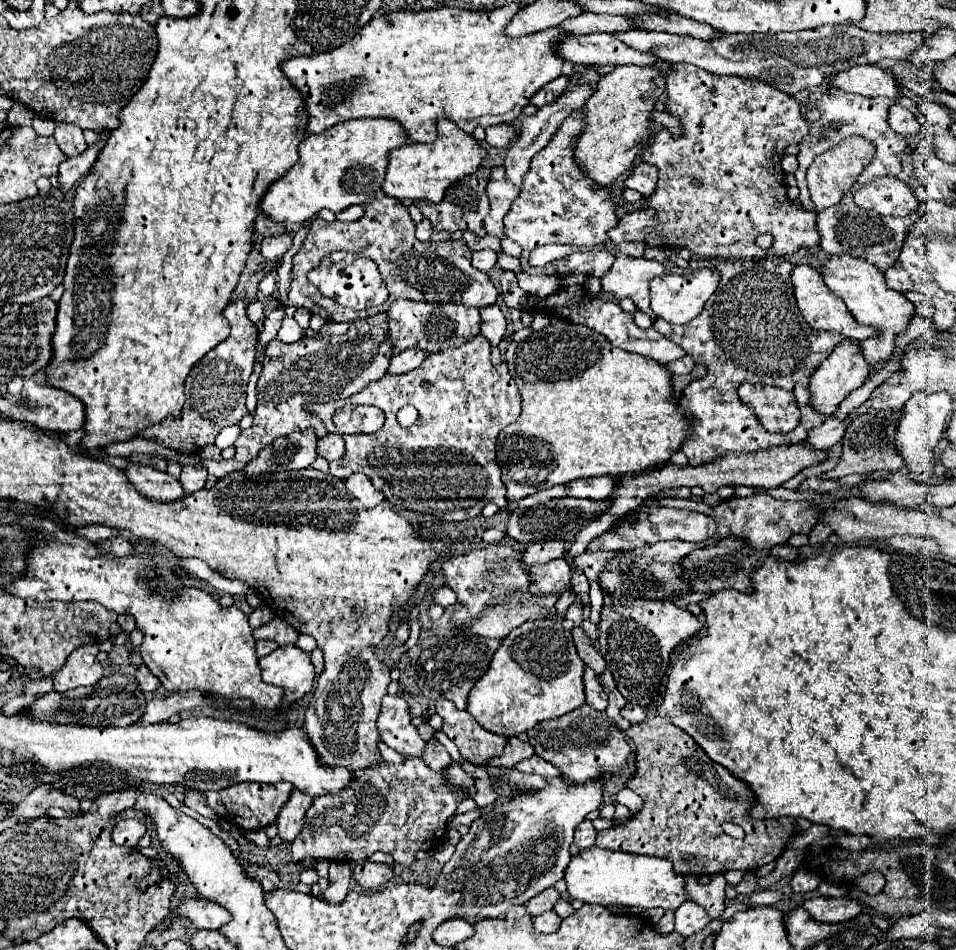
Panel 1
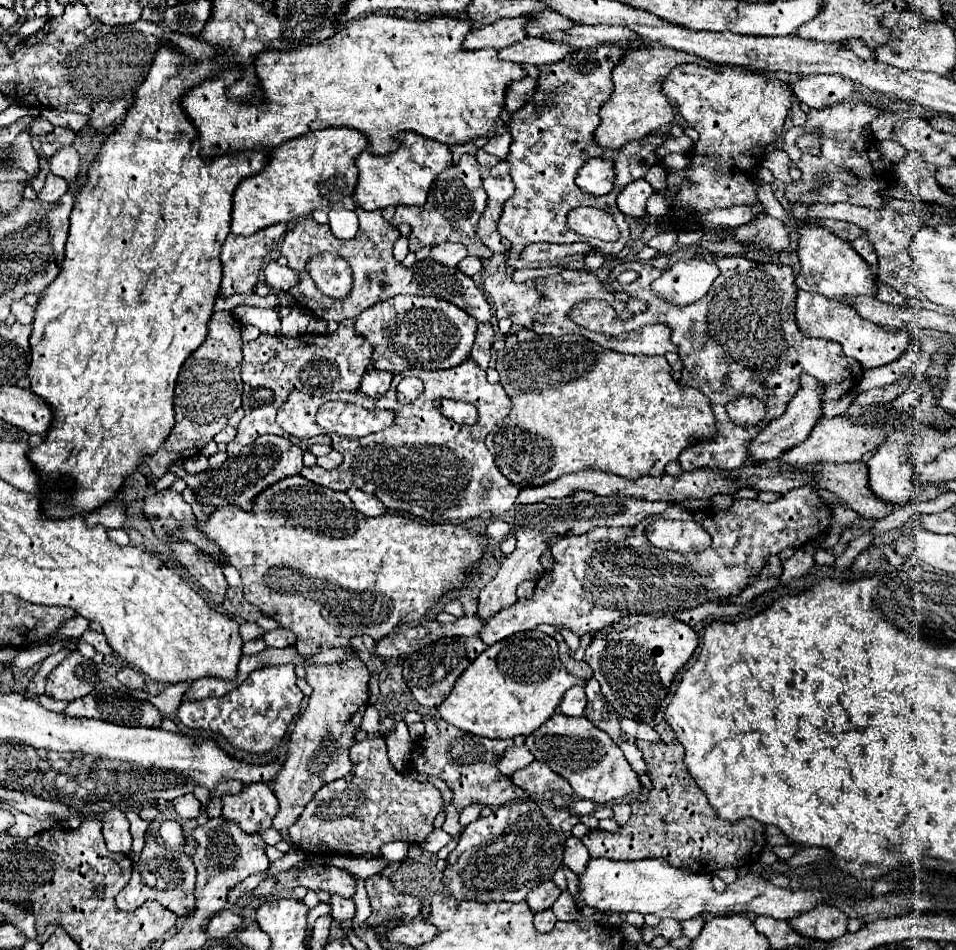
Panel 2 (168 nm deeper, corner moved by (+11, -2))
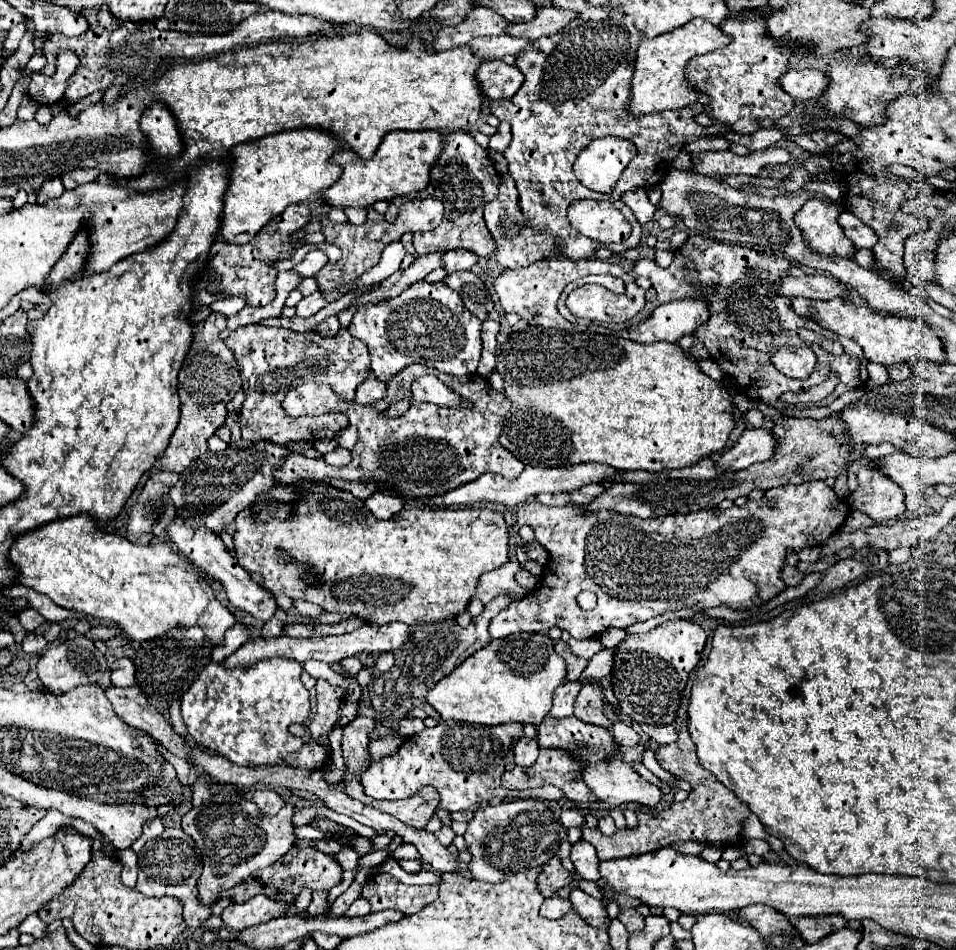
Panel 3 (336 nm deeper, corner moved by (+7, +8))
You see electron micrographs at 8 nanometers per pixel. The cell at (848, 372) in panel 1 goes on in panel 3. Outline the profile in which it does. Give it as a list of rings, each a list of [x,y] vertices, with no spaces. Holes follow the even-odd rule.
[[[744,429],[740,439],[736,441],[736,445],[732,449],[728,449],[726,453],[714,457],[714,463],[716,463],[716,467],[720,467],[728,473],[736,473],[736,471],[750,467],[752,463],[768,461],[772,457],[772,453],[774,453],[772,431]]]

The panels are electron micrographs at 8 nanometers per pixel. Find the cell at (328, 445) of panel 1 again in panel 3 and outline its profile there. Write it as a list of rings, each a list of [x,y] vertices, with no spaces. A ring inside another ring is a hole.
[[[338,447],[336,451],[332,451],[332,453],[326,453],[326,455],[324,455],[324,461],[326,461],[328,465],[342,467],[342,465],[348,465],[348,463],[352,461],[352,455],[350,455],[350,451],[348,451],[348,449],[342,449],[342,447]]]

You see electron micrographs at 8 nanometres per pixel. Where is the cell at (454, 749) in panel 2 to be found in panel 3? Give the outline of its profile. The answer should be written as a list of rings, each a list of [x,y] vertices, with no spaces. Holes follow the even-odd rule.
[[[440,721],[432,729],[424,729],[418,735],[408,737],[394,755],[382,757],[378,763],[370,765],[362,773],[364,793],[372,799],[408,799],[416,795],[422,787],[430,785],[438,791],[438,809],[444,811],[464,811],[488,803],[492,797],[504,801],[512,799],[540,799],[540,801],[560,801],[564,793],[548,785],[544,789],[526,791],[506,791],[500,787],[500,779],[506,771],[514,769],[514,745],[524,735],[520,723],[504,723],[496,727],[468,725],[460,721]]]

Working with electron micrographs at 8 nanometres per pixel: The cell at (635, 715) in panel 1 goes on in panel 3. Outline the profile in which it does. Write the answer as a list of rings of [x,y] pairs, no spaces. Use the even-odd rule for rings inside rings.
[[[640,725],[640,727],[642,727],[642,731],[644,731],[650,739],[654,739],[654,741],[660,743],[660,745],[668,745],[668,743],[674,743],[674,741],[678,739],[678,735],[676,735],[676,731],[674,731],[672,725],[664,725],[664,727]]]

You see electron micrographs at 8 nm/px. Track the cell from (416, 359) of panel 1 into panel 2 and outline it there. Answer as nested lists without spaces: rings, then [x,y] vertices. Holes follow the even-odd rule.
[[[368,369],[362,383],[360,383],[360,391],[370,397],[380,397],[380,395],[384,395],[384,391],[388,391],[392,377],[394,377],[394,373],[390,373],[390,371]]]

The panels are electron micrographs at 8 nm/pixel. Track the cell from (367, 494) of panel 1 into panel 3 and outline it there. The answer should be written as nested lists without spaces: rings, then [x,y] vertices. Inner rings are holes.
[[[372,495],[372,501],[366,501],[366,507],[372,511],[376,519],[390,519],[392,515],[404,509],[404,501],[392,495]]]

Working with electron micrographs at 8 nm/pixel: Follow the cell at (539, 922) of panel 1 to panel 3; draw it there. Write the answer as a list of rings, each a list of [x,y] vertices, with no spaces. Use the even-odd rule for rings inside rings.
[[[550,897],[542,903],[542,909],[540,909],[540,915],[546,917],[546,919],[558,919],[558,917],[564,917],[568,911],[570,911],[572,903],[568,899],[562,899],[562,897]]]

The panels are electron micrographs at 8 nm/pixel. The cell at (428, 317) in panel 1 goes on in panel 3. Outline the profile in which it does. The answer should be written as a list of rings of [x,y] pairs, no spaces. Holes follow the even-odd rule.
[[[418,281],[400,297],[380,305],[360,305],[348,327],[350,335],[368,345],[372,357],[372,373],[376,379],[388,383],[396,373],[412,363],[428,365],[440,373],[464,377],[476,373],[480,359],[480,327],[478,317],[470,317],[460,301],[444,281]]]

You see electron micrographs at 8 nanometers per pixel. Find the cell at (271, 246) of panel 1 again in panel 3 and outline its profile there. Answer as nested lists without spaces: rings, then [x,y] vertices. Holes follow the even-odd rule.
[[[314,249],[294,267],[294,271],[302,273],[302,277],[314,277],[326,263],[328,263],[326,253],[320,251],[320,249]]]

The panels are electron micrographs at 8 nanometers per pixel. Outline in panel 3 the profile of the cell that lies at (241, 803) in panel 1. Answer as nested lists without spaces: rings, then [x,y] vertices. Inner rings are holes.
[[[256,789],[254,793],[250,791],[250,793],[248,793],[248,797],[250,797],[258,807],[260,807],[260,811],[262,811],[262,813],[268,813],[268,815],[278,813],[278,811],[284,807],[282,797],[280,797],[278,793],[274,793],[274,791],[270,791],[270,789],[264,789],[264,791]]]

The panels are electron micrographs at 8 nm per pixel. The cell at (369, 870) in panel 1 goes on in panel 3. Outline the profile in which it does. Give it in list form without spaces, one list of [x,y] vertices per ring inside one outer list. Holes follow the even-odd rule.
[[[292,847],[292,851],[288,851],[284,857],[280,857],[270,867],[252,873],[246,881],[242,881],[236,887],[232,887],[228,891],[222,891],[218,899],[226,899],[228,897],[228,899],[232,899],[232,903],[244,903],[244,901],[248,901],[254,895],[266,893],[266,895],[272,895],[272,897],[278,895],[280,901],[288,901],[290,903],[290,901],[294,901],[300,895],[302,889],[328,891],[334,885],[338,885],[340,881],[342,881],[342,867],[332,855],[326,855],[326,853],[316,851],[316,849],[294,849]]]

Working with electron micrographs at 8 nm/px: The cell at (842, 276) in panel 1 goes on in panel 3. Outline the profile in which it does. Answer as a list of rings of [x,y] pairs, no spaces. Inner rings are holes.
[[[810,199],[794,217],[796,225],[802,229],[808,245],[818,253],[850,257],[854,253],[852,241],[844,237],[838,225],[840,207],[828,201]]]

